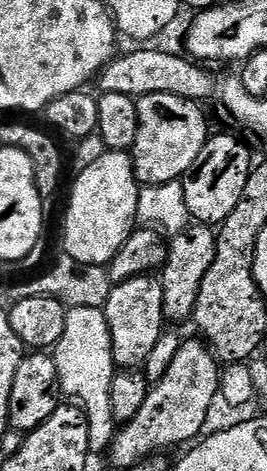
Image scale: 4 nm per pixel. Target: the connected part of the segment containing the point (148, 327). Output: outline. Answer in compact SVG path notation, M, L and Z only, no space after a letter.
M142 274L131 280L114 284L104 307L109 325L113 362L118 368L133 371L140 368L151 355L165 325L165 308L160 280L153 275Z

